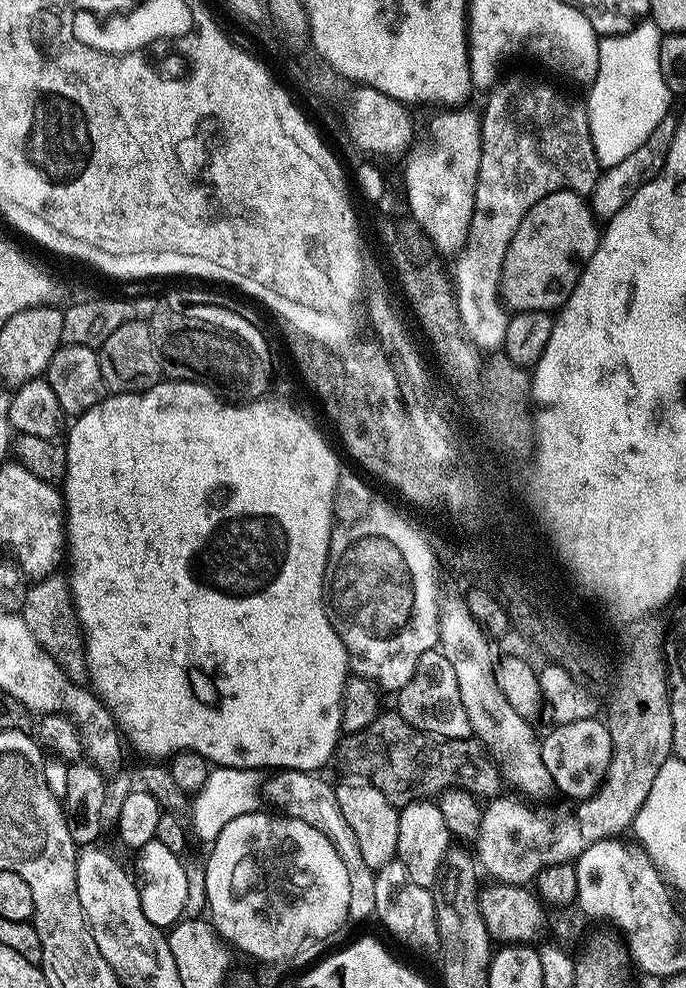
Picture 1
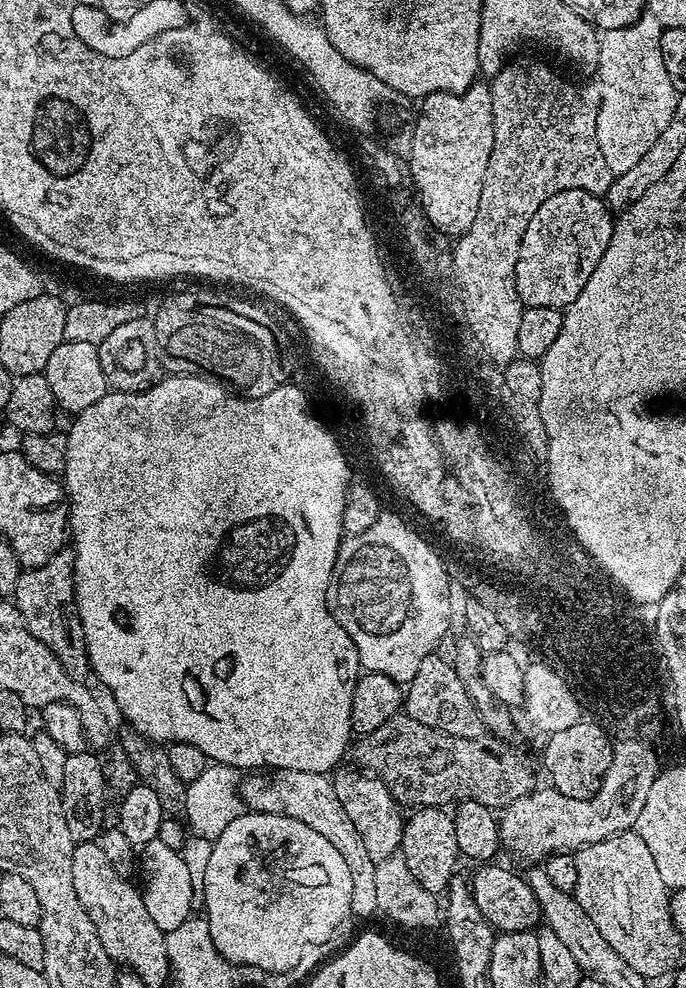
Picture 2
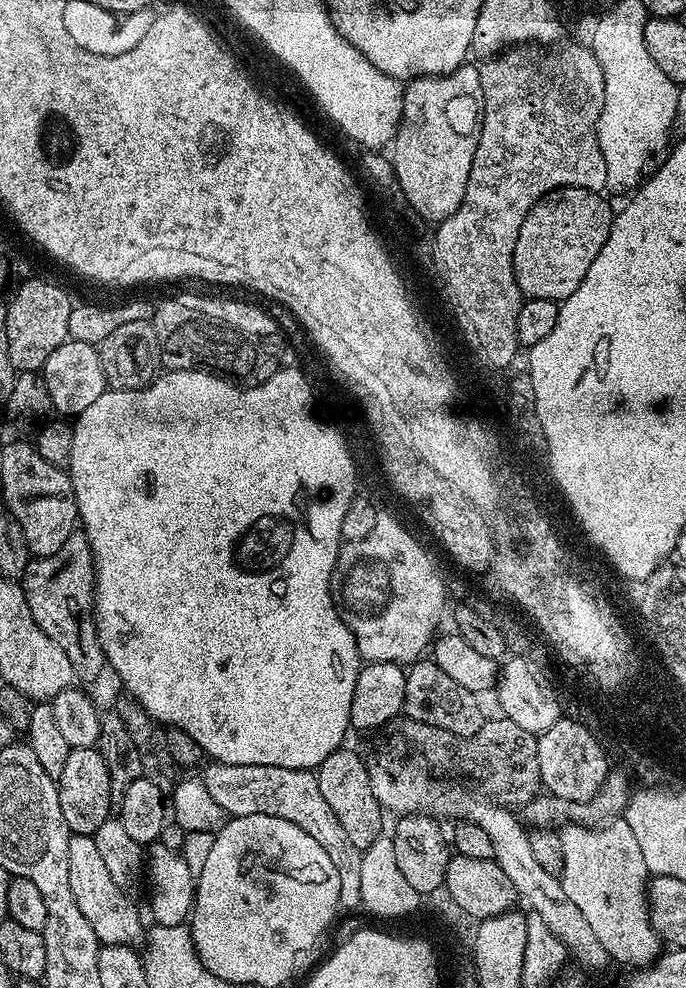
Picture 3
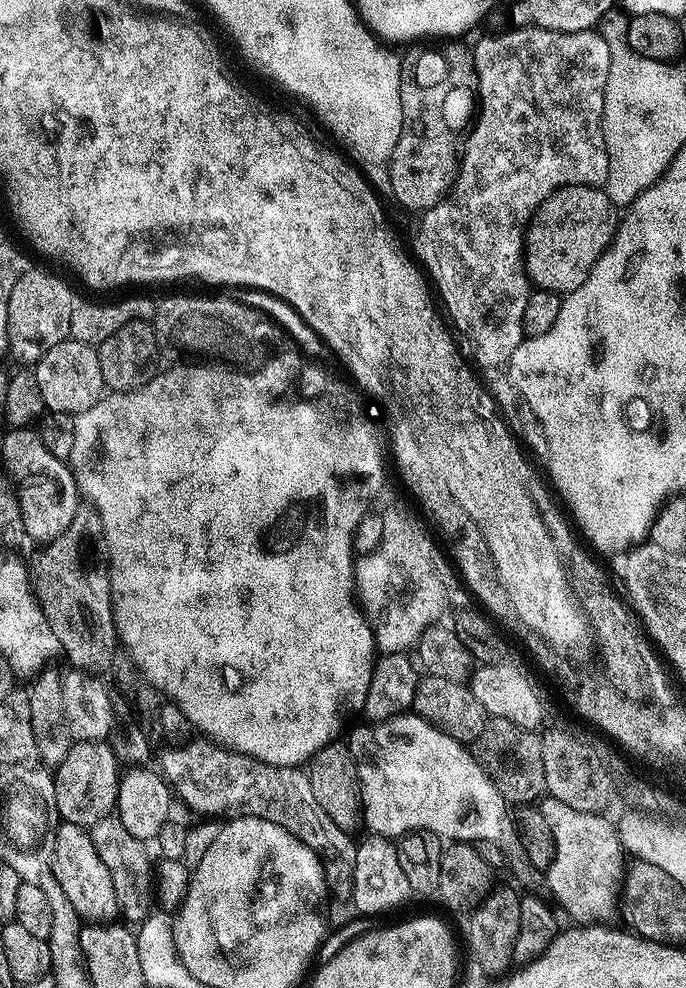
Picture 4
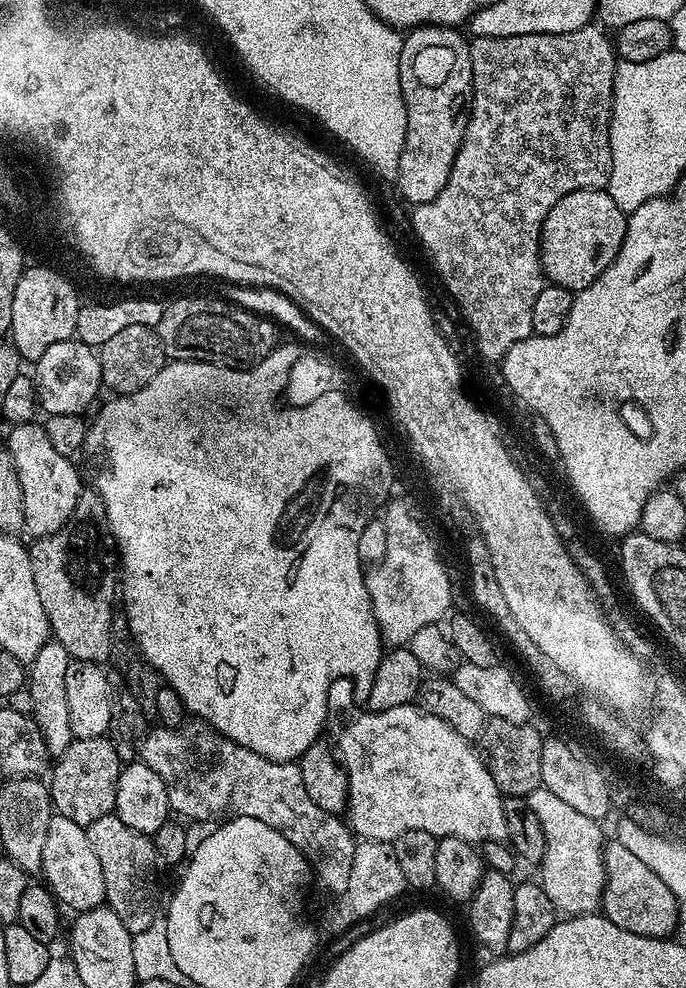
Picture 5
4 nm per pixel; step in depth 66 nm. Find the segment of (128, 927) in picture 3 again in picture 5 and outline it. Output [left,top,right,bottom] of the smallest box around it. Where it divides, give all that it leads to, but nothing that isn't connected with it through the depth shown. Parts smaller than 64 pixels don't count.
[40,814,106,914]

